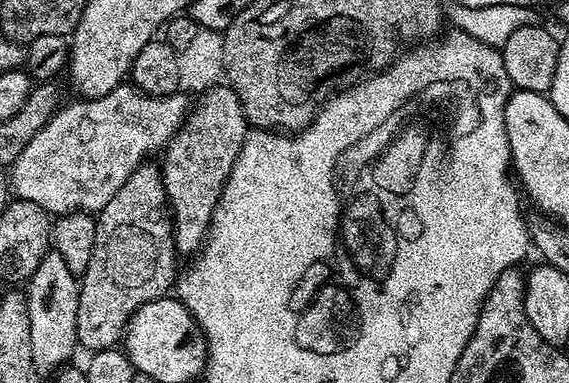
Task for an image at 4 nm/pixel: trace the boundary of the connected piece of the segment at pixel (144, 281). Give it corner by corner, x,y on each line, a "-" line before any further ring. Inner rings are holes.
142,164
135,168
135,172
131,172
131,176
127,176
127,180
123,180
123,188
119,188
119,192
115,192
115,196
111,196
111,200
107,200
107,204
96,215
97,227
95,228
95,244
91,248
91,264
87,264
85,273
79,278
79,316
77,317
77,345
82,351
94,352
98,350
111,349
116,347
118,343
124,339
125,329
129,327
129,318
136,310
143,308
143,304
147,304
156,298
164,298
174,289
175,279
179,274
179,255
177,245
173,239
173,216
169,213
169,197
165,191
163,176
161,175
160,165

